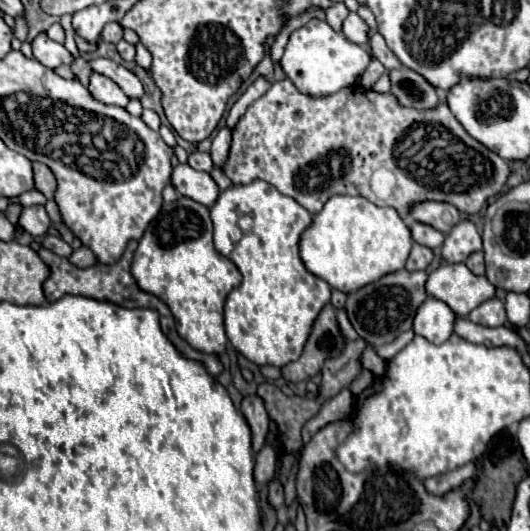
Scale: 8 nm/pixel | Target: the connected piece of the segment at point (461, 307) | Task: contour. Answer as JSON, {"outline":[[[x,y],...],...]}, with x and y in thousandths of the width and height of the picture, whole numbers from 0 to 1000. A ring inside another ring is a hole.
{"outline":[[[834,493],[808,516],[804,554],[845,573],[860,595],[883,595],[898,576],[932,561],[932,539],[917,520],[891,516],[879,497]]]}

